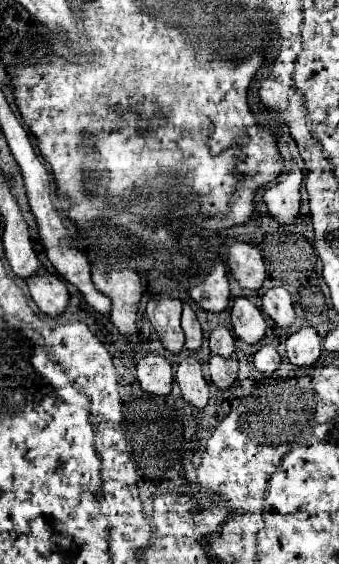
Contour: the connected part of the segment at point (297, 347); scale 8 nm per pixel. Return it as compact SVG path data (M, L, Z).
M301 328L287 338L287 360L295 366L313 366L321 354L321 338L313 328Z

